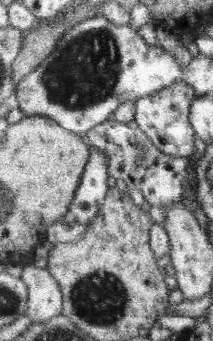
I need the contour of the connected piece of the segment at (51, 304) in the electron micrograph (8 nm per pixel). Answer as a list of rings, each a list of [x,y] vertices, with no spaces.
[[[24,267],[22,278],[28,285],[28,310],[32,322],[44,322],[63,314],[64,293],[48,268]]]

